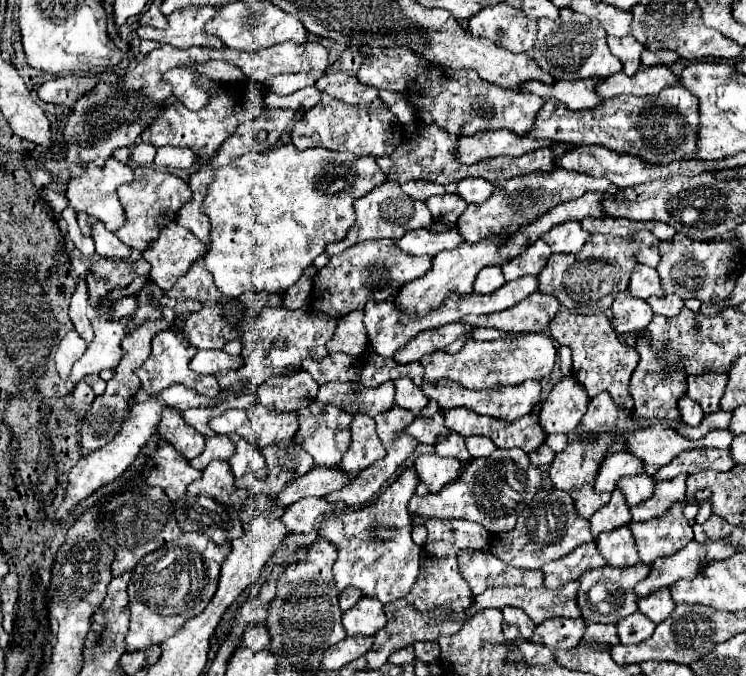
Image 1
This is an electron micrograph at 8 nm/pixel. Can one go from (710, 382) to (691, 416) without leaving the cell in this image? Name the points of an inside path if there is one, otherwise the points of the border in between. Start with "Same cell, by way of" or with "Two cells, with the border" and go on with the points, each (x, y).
Two cells, with the border (686, 394), (689, 397), (691, 397), (691, 399), (697, 401), (697, 403), (701, 406), (701, 409), (706, 414)

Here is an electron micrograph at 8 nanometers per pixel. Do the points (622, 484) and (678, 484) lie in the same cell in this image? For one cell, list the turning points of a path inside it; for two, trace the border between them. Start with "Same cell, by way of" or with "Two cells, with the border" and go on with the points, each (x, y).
Two cells, with the border (629, 506), (637, 506), (639, 503), (645, 502), (647, 499), (650, 499), (653, 496), (656, 487), (656, 482)

